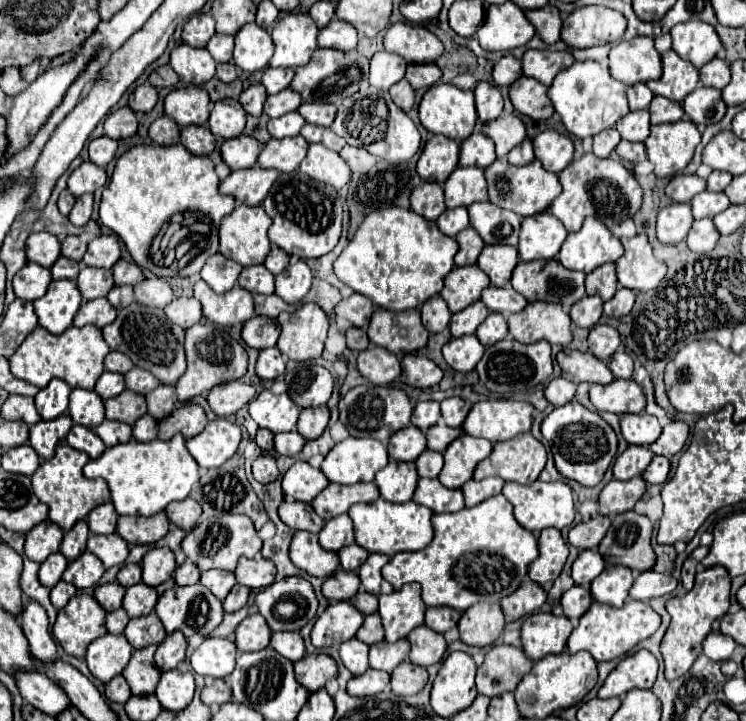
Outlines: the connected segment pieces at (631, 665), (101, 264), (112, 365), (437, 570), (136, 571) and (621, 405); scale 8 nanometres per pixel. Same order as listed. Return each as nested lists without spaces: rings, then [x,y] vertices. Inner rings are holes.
[[[638,650],[632,656],[626,656],[606,678],[598,690],[598,698],[624,696],[628,690],[646,688],[650,690],[656,682],[658,660],[648,650]]]
[[[114,234],[98,236],[88,244],[88,250],[82,258],[86,266],[98,268],[112,268],[120,260],[120,242]]]
[[[110,352],[110,354],[106,356],[106,360],[104,360],[104,366],[106,366],[106,370],[110,370],[110,372],[126,374],[134,364],[132,364],[132,360],[130,360],[126,354],[122,354],[122,352]]]
[[[502,494],[492,496],[474,508],[434,514],[432,526],[434,540],[428,548],[400,552],[382,568],[384,580],[388,580],[394,590],[408,582],[418,582],[426,606],[450,606],[464,612],[476,602],[500,602],[522,584],[528,564],[538,558],[534,534],[516,522],[512,504]]]
[[[124,564],[122,570],[118,572],[118,582],[122,586],[126,586],[126,588],[142,582],[142,568],[140,568],[140,564]]]
[[[614,380],[606,386],[592,384],[590,386],[590,402],[600,412],[642,412],[646,406],[646,396],[642,388],[634,380]]]

